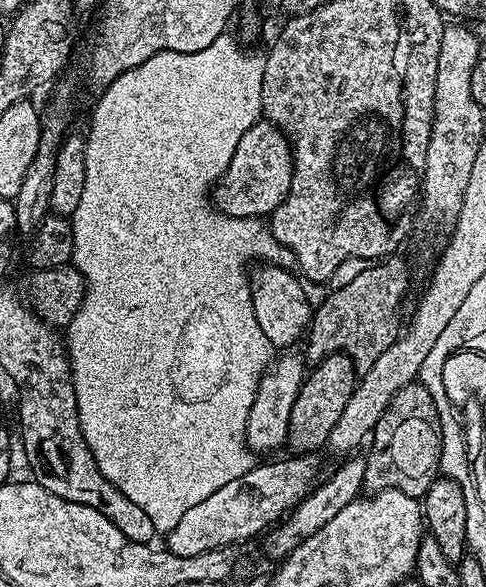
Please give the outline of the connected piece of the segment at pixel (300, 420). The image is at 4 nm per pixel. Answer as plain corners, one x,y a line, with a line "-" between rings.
333,353
317,362
307,372
300,391
292,403
292,415
288,415
286,424
286,445
295,454
314,455
317,449
327,444
332,435
332,427
340,420
341,413
348,399
352,399
352,391
356,384
356,374
352,359
343,353

